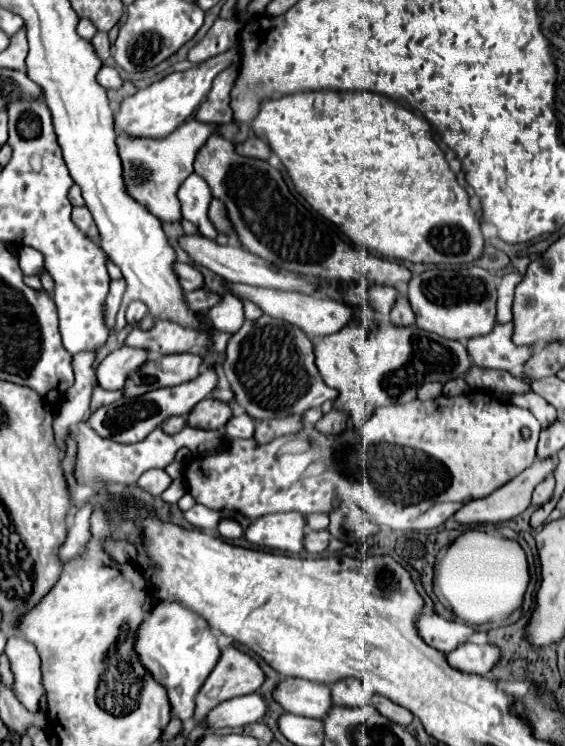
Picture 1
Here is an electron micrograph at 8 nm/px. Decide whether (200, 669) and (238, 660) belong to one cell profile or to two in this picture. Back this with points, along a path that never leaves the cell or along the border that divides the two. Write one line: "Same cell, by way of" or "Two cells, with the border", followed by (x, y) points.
Two cells, with the border (190, 723), (196, 711), (196, 697), (204, 683), (208, 680), (208, 677), (212, 674), (214, 667), (218, 664), (221, 647)

